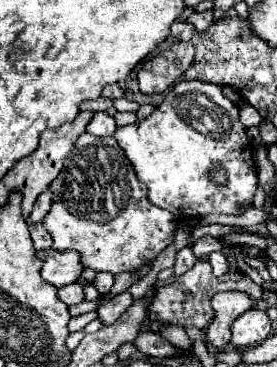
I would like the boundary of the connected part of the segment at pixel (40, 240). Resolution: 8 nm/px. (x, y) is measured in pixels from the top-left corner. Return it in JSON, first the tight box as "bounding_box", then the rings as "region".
{"bounding_box":[29,225,53,251],"region":[[[35,225],[35,227],[29,227],[29,233],[31,233],[31,239],[33,239],[33,245],[37,251],[43,251],[47,247],[51,247],[53,239],[51,235],[43,229],[43,225]]]}

